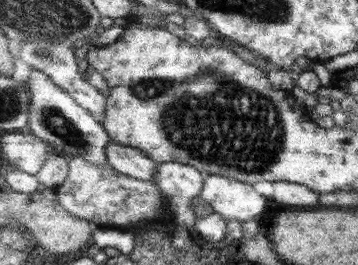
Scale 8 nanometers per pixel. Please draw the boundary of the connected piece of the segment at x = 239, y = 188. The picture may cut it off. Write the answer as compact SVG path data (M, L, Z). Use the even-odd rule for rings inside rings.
M211 174L205 179L200 198L225 220L243 222L259 219L257 216L265 212L265 206L269 202L251 184L217 174Z

